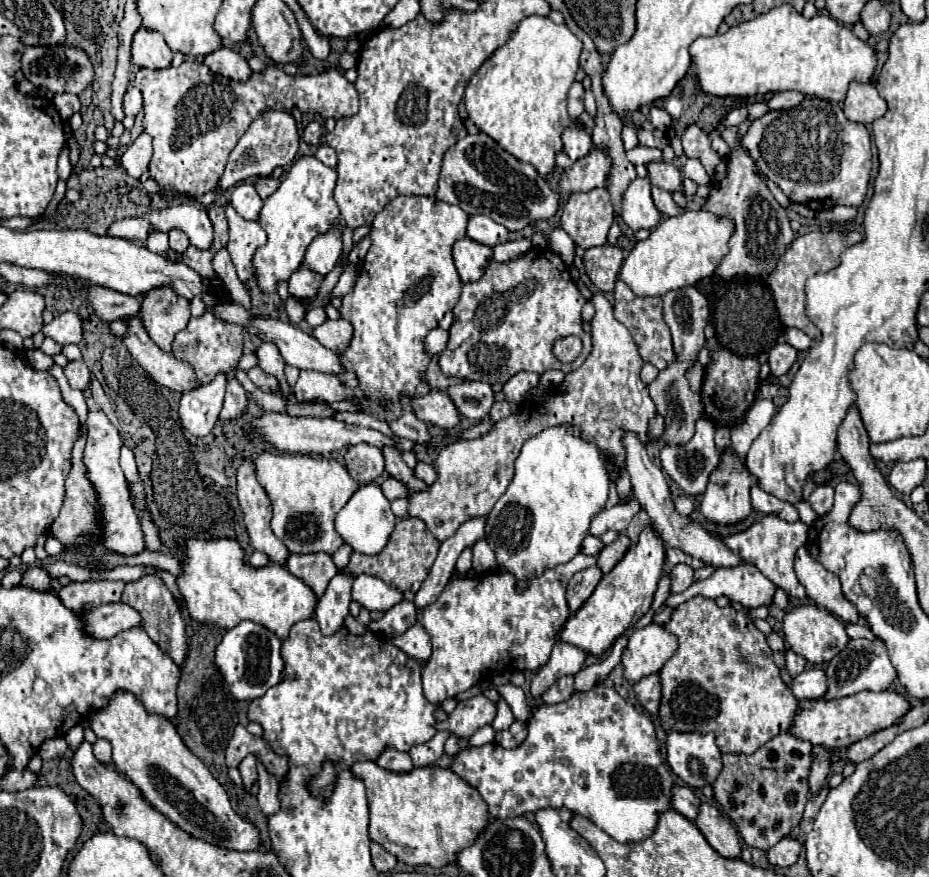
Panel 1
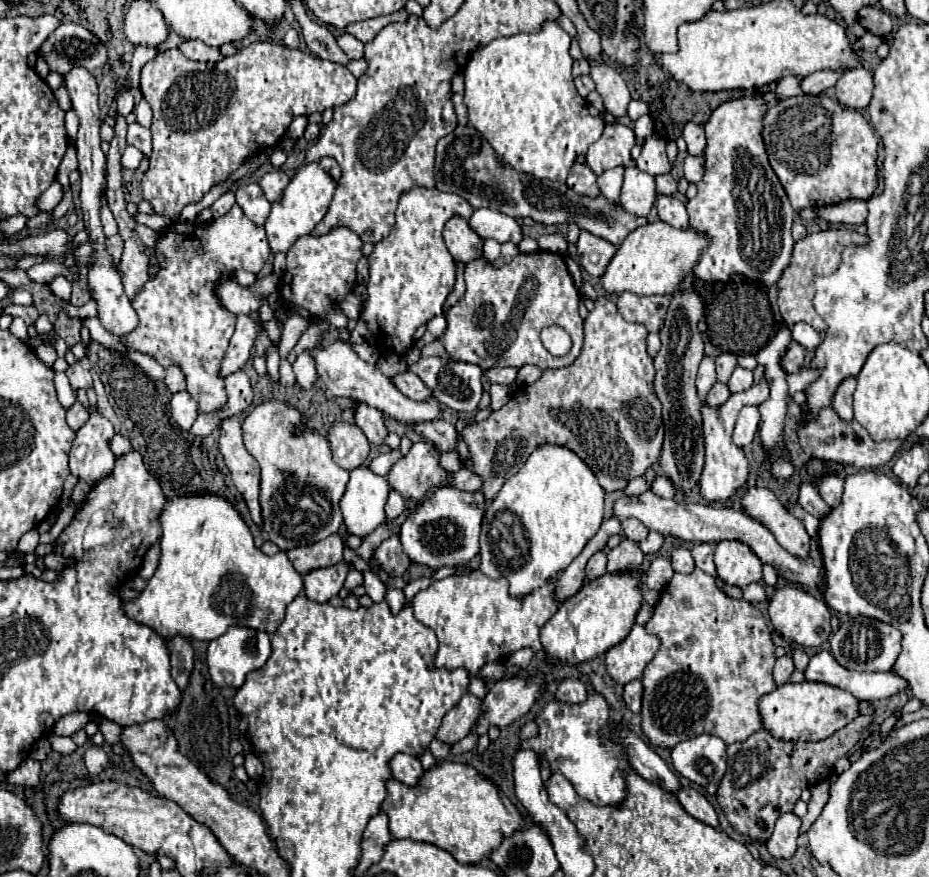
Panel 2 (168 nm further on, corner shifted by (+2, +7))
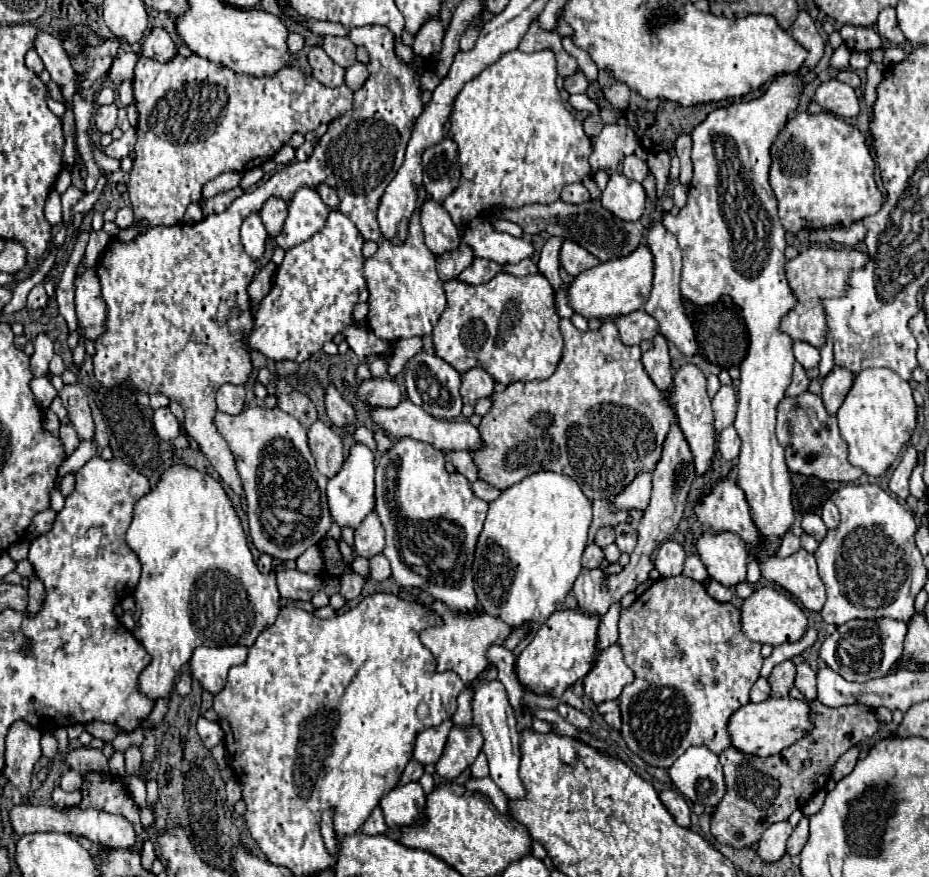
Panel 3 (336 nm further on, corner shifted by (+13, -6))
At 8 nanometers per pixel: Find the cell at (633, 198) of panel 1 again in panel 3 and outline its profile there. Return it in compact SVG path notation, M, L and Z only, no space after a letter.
M611 172L607 188L601 194L601 206L621 220L639 220L645 210L645 190L621 172Z

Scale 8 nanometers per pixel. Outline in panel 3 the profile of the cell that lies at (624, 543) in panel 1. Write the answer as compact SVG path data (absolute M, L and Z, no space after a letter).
M613 604L599 622L597 646L595 646L597 650L605 650L617 642L617 622L619 622L619 604Z

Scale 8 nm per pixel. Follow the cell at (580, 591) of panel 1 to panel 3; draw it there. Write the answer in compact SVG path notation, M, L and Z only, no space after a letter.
M591 542L583 552L583 566L585 568L597 568L603 558L605 558L603 548L599 548L595 542Z

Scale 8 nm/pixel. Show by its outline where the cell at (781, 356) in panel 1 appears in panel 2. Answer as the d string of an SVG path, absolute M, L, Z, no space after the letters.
M792 341L792 343L788 345L788 349L784 351L782 359L780 359L780 367L782 367L786 373L796 373L796 371L800 369L802 361L804 361L804 347L798 345L796 341Z

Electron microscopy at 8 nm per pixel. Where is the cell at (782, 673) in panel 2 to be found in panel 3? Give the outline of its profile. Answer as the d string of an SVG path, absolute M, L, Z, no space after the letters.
M759 678L759 680L753 684L749 698L751 698L751 702L763 702L763 700L769 698L769 692L771 692L769 682L767 682L765 678Z

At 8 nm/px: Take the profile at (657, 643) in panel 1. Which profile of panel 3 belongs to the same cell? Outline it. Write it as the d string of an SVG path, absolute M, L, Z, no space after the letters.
M617 644L609 646L607 650L595 656L593 668L583 678L583 692L595 704L617 700L621 690L633 682L631 668L623 662L623 654Z

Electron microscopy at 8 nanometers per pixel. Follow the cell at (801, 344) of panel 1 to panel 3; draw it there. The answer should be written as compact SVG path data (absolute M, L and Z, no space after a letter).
M795 342L795 344L793 344L793 352L795 352L795 360L797 360L805 370L819 366L819 360L821 360L821 358L819 358L819 348L815 348L815 346L807 344L807 342Z

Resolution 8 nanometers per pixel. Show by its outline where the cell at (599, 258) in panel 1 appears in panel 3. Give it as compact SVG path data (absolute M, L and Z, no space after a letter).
M571 240L563 242L559 260L561 260L561 266L567 270L569 276L577 276L579 272L589 270L589 268L599 264L599 260L593 254L589 254L585 248L581 248L579 244L575 244Z

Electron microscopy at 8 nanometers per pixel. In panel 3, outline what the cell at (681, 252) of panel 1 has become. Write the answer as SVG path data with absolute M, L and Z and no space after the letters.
M641 244L633 254L617 260L603 262L587 272L581 272L571 280L567 286L567 304L573 308L575 314L591 320L591 318L617 318L629 312L639 310L651 292L653 280L653 254L649 246Z

